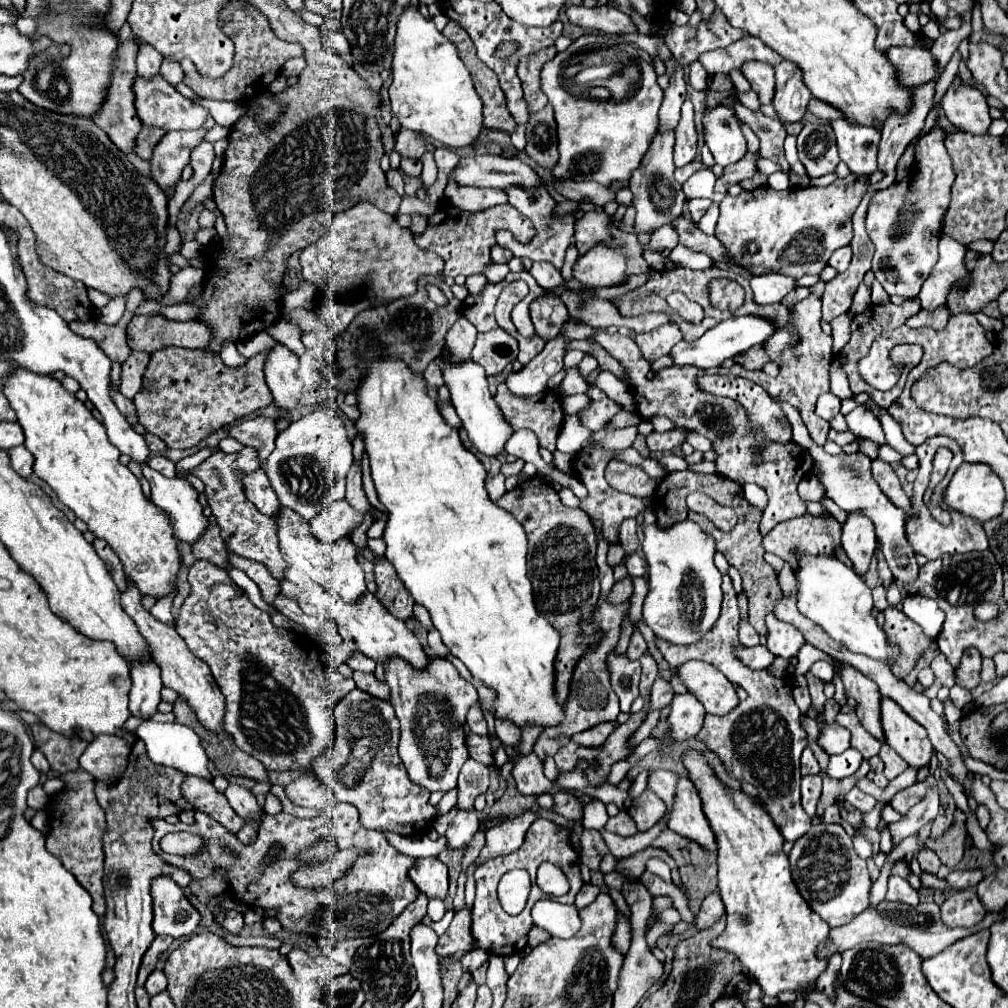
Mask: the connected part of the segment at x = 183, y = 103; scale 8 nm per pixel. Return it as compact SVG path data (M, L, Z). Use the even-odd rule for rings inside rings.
M138 77L136 85L134 85L134 93L136 93L138 117L148 127L158 127L158 129L164 129L164 131L198 129L198 127L204 125L204 121L208 117L208 111L204 107L182 97L168 81L162 81L162 77L156 77L154 81L144 81L142 77Z

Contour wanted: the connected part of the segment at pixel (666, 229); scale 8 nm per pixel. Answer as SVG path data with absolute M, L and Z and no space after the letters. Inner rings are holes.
M672 225L660 227L656 233L652 233L652 247L656 251L662 251L664 247L674 249L678 245L678 233Z

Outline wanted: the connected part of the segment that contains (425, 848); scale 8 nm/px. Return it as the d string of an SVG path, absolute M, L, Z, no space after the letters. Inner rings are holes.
M386 833L388 841L404 855L412 855L412 857L430 857L430 855L438 855L440 851L446 849L446 839L440 837L438 841L430 841L426 835L414 835L414 837L402 837L402 835L394 835L394 833Z

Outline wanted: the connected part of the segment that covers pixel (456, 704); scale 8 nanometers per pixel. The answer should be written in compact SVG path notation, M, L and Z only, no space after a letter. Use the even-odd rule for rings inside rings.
M430 659L430 673L414 673L410 665L402 665L402 661L388 661L386 683L392 693L392 707L396 717L400 719L400 745L398 755L410 775L410 781L428 789L448 793L456 787L456 779L460 767L468 759L468 749L464 743L464 719L468 709L478 701L478 693L472 683L462 679L456 667L444 659ZM458 677L458 679L456 679ZM426 705L434 705L438 709L438 717L442 717L442 729L426 717ZM438 759L438 769L432 765Z

